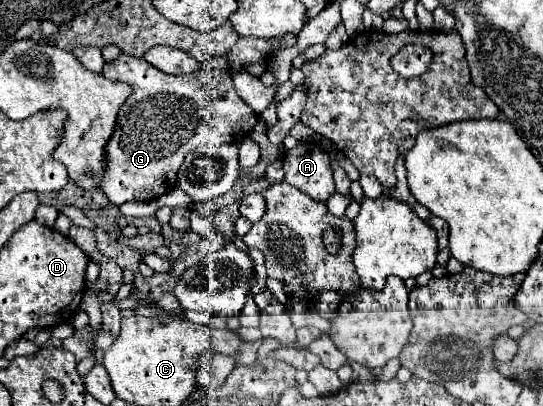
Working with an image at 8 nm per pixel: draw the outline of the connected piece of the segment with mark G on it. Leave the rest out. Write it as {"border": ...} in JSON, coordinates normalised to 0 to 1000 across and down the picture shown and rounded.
{"border":[[[227,131],[190,165],[190,190],[227,200],[245,219],[219,273],[212,328],[197,352],[197,426],[190,431],[186,470],[208,505],[278,495],[311,475],[322,466],[326,421],[352,367],[378,352],[440,357],[473,303],[470,273],[433,224],[414,170],[308,185],[267,145]]]}

